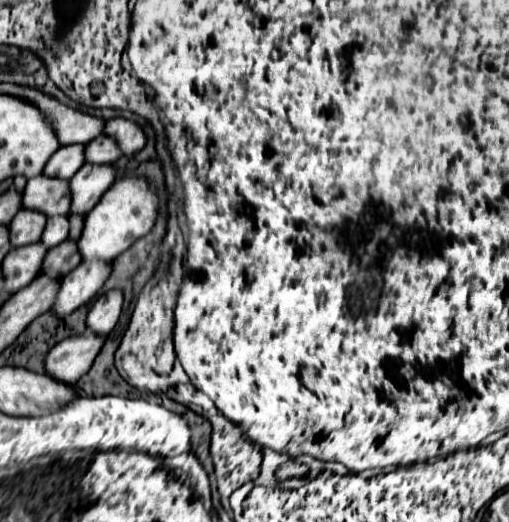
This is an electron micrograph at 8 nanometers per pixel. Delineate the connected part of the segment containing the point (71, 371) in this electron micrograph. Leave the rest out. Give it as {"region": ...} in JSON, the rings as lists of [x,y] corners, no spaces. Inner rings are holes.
{"region":[[[84,332],[82,336],[72,336],[56,344],[46,356],[46,372],[66,384],[74,384],[86,370],[90,370],[104,338],[94,332]]]}

